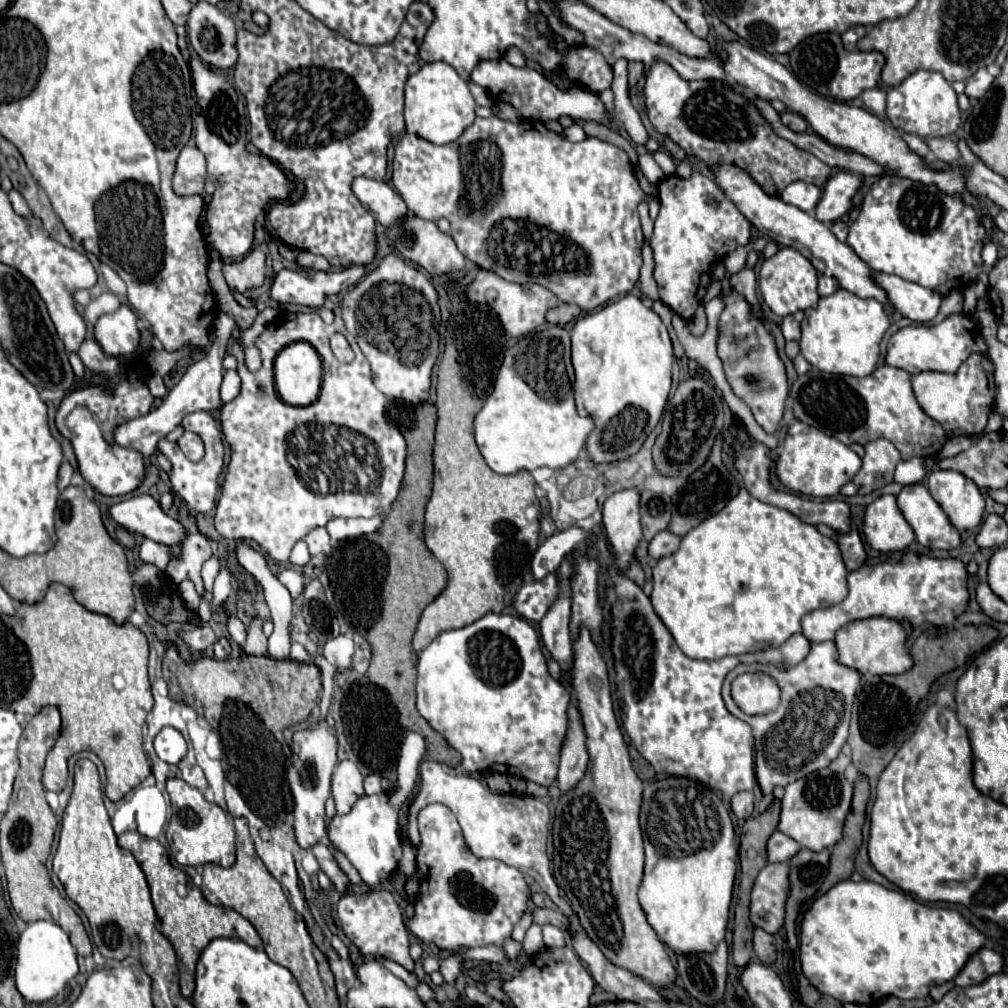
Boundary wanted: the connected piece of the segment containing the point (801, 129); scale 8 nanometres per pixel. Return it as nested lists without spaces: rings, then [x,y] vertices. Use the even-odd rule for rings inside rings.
[[[793,111],[781,113],[781,121],[785,121],[785,125],[789,125],[789,129],[793,129],[795,133],[805,133],[807,131],[807,121]]]

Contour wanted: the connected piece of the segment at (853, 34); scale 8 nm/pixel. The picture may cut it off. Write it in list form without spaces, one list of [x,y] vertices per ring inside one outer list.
[[[862,25],[851,27],[841,35],[841,37],[843,37],[843,45],[845,45],[845,49],[849,49],[849,51],[857,51],[858,40],[866,34],[864,28],[865,27]]]

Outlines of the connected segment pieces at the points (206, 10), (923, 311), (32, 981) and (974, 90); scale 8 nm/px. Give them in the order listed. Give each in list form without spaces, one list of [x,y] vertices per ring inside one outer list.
[[[207,1],[193,5],[187,21],[187,37],[205,63],[217,69],[233,67],[237,63],[235,33],[233,19],[215,5]]]
[[[873,271],[873,281],[877,281],[877,285],[881,285],[881,289],[885,289],[885,293],[889,297],[889,305],[901,317],[907,317],[907,319],[913,319],[919,323],[927,323],[939,311],[941,295],[931,289],[905,281],[897,275],[875,273],[875,271]]]
[[[53,921],[29,923],[17,941],[14,978],[17,989],[29,1003],[45,1003],[55,999],[65,985],[79,973],[75,947],[69,943],[69,935]]]
[[[981,67],[971,79],[967,79],[967,89],[965,89],[965,93],[967,93],[971,99],[981,99],[981,97],[985,95],[985,91],[991,87],[993,79],[995,79],[995,77],[993,77],[985,67]]]

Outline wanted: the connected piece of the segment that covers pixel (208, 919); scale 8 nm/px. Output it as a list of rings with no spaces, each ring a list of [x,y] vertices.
[[[125,831],[119,835],[119,845],[123,849],[129,849],[135,855],[137,863],[141,865],[141,869],[147,877],[151,897],[153,897],[153,905],[155,905],[157,917],[161,921],[161,933],[171,941],[171,945],[175,947],[177,959],[179,959],[179,983],[181,983],[181,995],[183,997],[189,999],[193,995],[195,963],[197,963],[201,951],[209,945],[209,941],[213,941],[217,937],[239,937],[255,949],[261,947],[259,933],[237,911],[233,911],[229,907],[211,905],[209,901],[205,901],[205,897],[201,895],[201,891],[197,887],[191,887],[185,897],[179,897],[177,884],[187,886],[187,876],[182,870],[171,865],[169,857],[167,857],[167,849],[157,839],[141,837],[137,831]]]

